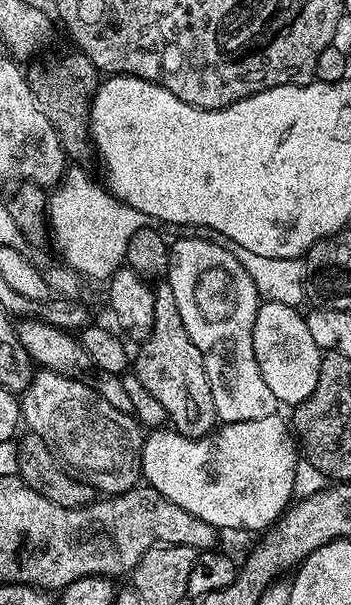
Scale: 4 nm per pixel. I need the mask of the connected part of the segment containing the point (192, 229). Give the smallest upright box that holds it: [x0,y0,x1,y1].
[48,166,204,280]

